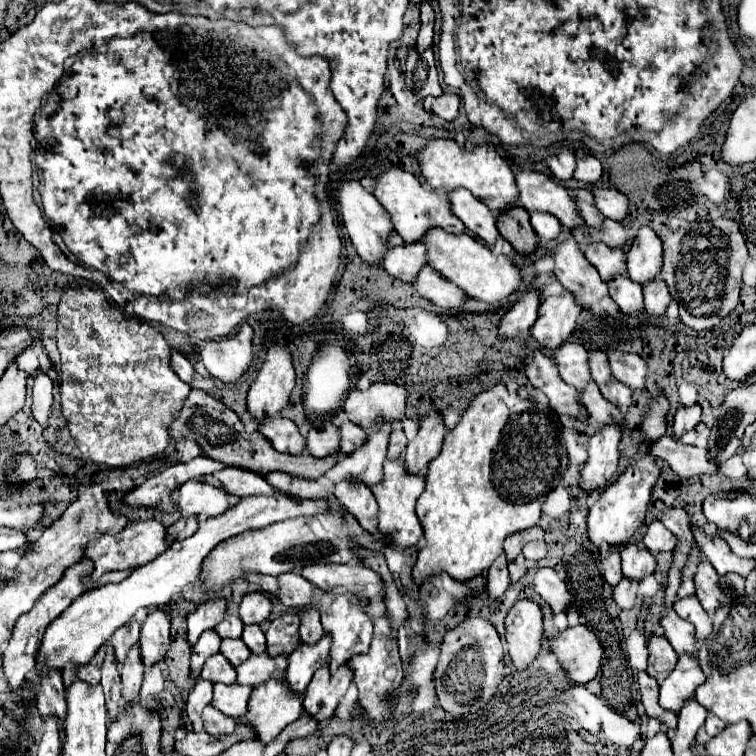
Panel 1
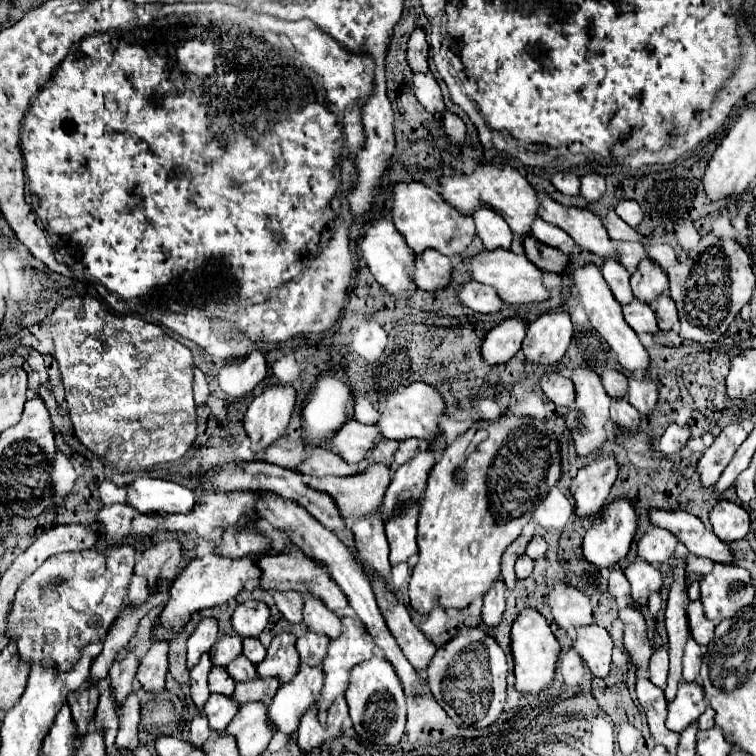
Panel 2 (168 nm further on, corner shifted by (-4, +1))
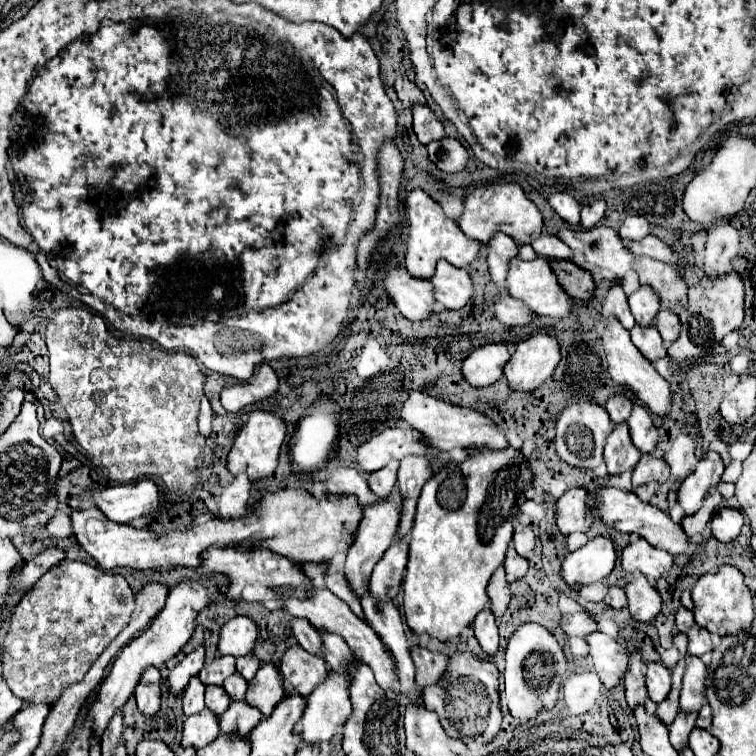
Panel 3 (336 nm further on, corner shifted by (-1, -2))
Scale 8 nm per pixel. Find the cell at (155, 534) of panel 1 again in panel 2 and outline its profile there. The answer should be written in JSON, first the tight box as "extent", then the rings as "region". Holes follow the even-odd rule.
{"extent":[10,544,136,670],"region":[[[132,544],[106,546],[104,550],[74,550],[50,556],[30,578],[26,578],[26,582],[16,592],[14,608],[10,614],[10,622],[14,622],[14,626],[10,626],[10,638],[18,640],[20,656],[32,664],[42,664],[46,658],[50,658],[58,670],[70,670],[70,666],[74,666],[78,660],[78,646],[108,634],[108,628],[118,614],[118,606],[122,604],[122,594],[126,594],[130,574],[134,572],[134,556],[136,548]]]}

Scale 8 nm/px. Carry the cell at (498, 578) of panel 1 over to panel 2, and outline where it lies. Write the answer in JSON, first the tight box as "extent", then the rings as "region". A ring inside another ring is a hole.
{"extent":[482,578,506,626],"region":[[[498,578],[492,588],[486,592],[484,596],[484,608],[482,608],[482,620],[488,626],[496,626],[502,620],[502,612],[504,612],[504,594],[506,594],[506,586],[504,580]]]}

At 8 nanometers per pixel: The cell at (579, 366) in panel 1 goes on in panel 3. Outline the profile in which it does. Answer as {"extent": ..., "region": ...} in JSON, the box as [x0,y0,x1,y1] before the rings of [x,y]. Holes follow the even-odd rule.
{"extent":[557,403,613,467],"region":[[[575,403],[567,407],[557,419],[557,453],[563,461],[575,467],[597,467],[603,461],[603,447],[613,431],[613,423],[607,417],[607,411],[595,403]]]}

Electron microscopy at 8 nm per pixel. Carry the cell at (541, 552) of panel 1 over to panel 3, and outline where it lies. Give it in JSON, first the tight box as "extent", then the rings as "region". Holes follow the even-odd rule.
{"extent":[511,523,535,557],"region":[[[515,523],[513,541],[511,543],[513,543],[513,547],[515,547],[515,551],[519,555],[529,557],[533,553],[533,547],[535,547],[535,533],[529,527],[525,527],[521,523]]]}

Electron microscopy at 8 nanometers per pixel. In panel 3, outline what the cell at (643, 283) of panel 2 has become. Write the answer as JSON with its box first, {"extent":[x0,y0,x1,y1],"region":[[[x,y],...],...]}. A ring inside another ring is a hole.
{"extent":[629,287,659,327],"region":[[[641,287],[637,293],[633,293],[629,297],[629,307],[637,325],[641,327],[655,325],[655,317],[659,313],[659,299],[655,297],[655,293],[651,293],[651,289]]]}

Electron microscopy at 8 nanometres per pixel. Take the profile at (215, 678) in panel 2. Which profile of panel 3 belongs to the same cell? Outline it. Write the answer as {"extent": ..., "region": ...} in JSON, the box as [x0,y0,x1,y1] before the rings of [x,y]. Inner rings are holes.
{"extent":[205,685,229,715],"region":[[[209,685],[207,691],[205,691],[205,707],[215,713],[215,715],[221,715],[227,707],[229,707],[229,699],[227,699],[227,693],[223,687],[217,687],[217,685]]]}

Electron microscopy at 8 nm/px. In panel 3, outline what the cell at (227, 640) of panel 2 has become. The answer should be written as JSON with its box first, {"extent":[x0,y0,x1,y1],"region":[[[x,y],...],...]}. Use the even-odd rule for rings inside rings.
{"extent":[199,657,235,685],"region":[[[217,657],[201,669],[199,679],[203,685],[221,685],[233,673],[235,673],[235,657]]]}

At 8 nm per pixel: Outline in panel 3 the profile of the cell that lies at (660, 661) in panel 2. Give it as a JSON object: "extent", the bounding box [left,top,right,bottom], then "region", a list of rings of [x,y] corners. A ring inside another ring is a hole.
{"extent":[647,663,671,703],"region":[[[661,663],[647,665],[647,691],[653,703],[661,703],[671,691],[671,671]]]}

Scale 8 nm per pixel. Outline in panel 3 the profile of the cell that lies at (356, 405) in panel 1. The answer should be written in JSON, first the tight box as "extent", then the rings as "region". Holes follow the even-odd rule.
{"extent":[401,391,509,451],"region":[[[413,391],[409,395],[405,405],[401,407],[401,419],[407,421],[413,429],[421,431],[427,445],[431,445],[439,451],[451,451],[455,447],[473,449],[473,451],[481,451],[481,449],[499,451],[499,449],[509,447],[505,433],[497,427],[497,423],[491,417],[487,417],[475,409],[465,409],[465,407],[443,403],[435,397],[421,393],[421,391]]]}

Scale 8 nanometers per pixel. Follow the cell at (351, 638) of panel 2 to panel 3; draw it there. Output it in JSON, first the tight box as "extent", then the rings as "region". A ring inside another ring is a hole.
{"extent":[295,673,351,745],"region":[[[331,673],[325,685],[319,685],[307,699],[307,709],[297,721],[295,731],[309,745],[319,745],[329,741],[337,727],[341,727],[351,715],[349,701],[351,681],[345,675]]]}

